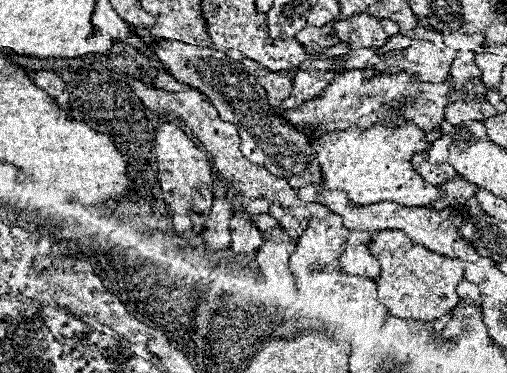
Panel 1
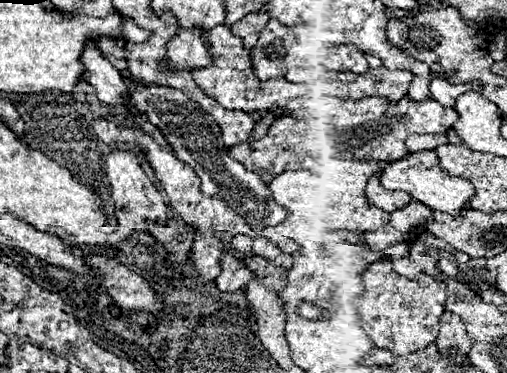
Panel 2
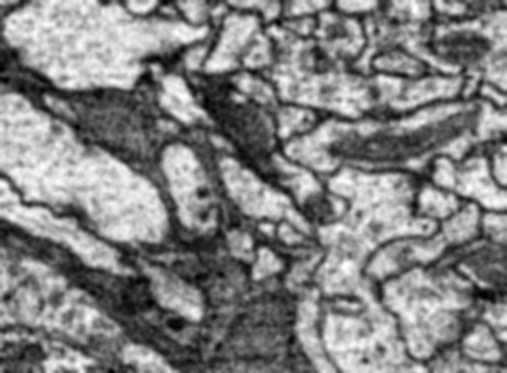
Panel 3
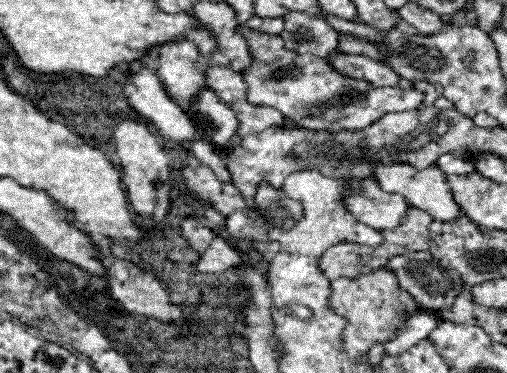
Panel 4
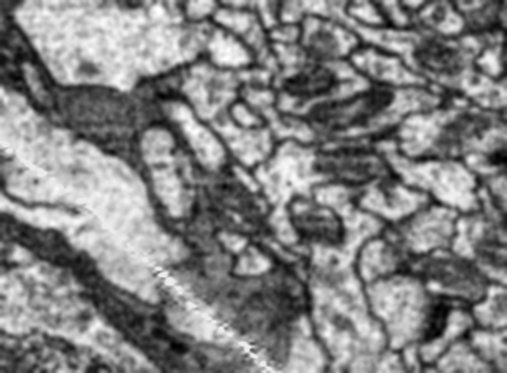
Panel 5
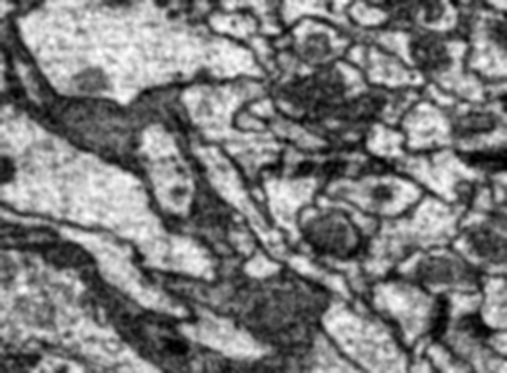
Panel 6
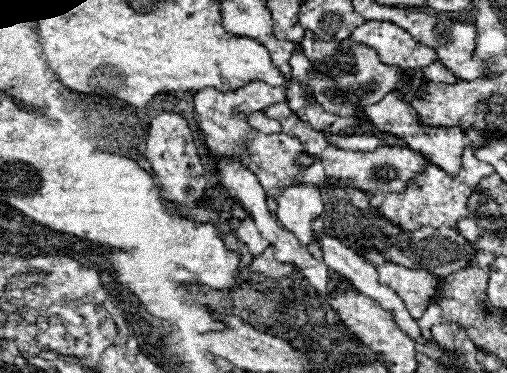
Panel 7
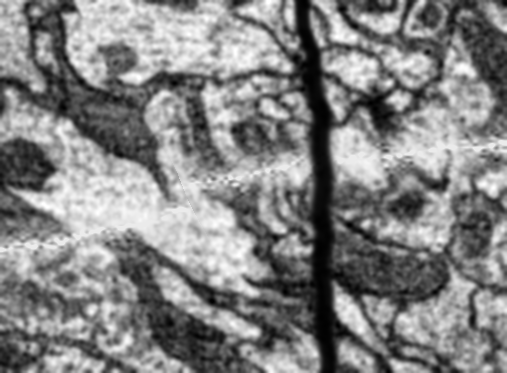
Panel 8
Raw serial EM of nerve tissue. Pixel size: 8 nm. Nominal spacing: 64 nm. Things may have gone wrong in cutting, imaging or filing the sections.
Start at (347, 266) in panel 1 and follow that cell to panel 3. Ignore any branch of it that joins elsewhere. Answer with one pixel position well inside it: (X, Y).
(464, 226)

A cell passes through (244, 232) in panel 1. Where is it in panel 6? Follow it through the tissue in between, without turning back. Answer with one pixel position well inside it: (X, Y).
(259, 267)

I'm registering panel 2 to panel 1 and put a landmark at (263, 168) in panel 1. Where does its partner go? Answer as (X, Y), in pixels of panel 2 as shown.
(218, 208)

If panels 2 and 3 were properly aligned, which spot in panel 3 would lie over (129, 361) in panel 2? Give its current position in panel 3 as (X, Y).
(159, 357)

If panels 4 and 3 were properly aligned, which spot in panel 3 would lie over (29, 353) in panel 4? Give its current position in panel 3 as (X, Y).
(90, 372)

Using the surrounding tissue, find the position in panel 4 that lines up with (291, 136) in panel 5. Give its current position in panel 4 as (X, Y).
(266, 128)

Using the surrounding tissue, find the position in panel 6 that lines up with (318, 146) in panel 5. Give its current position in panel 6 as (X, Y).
(318, 150)

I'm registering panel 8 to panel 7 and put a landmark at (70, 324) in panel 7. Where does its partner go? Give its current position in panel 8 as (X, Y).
(79, 309)

